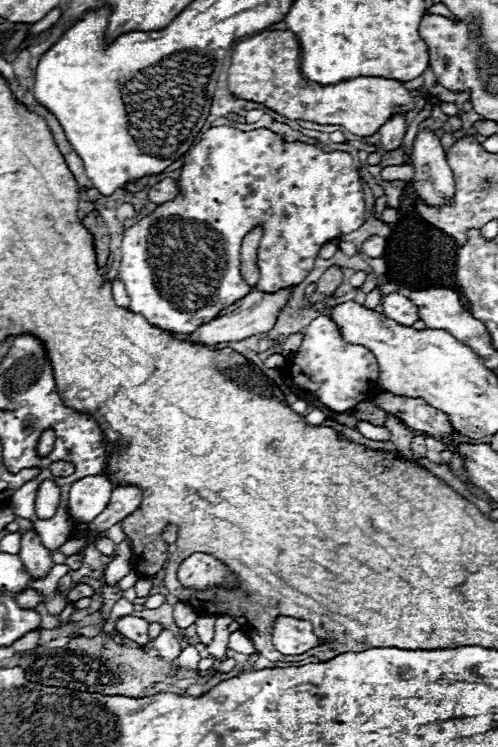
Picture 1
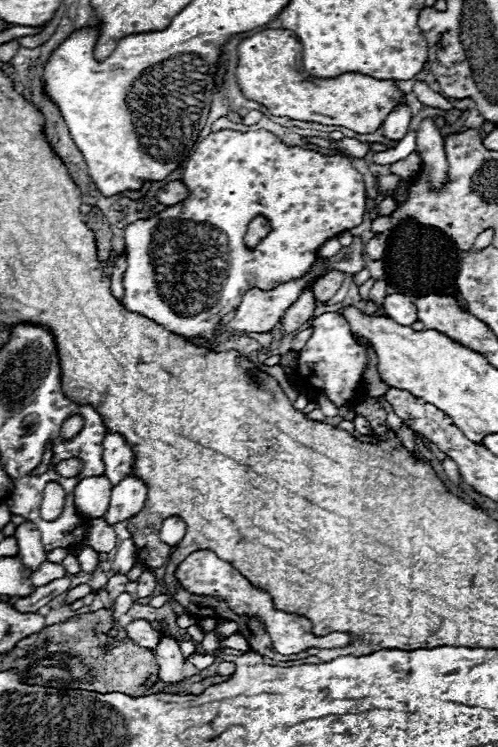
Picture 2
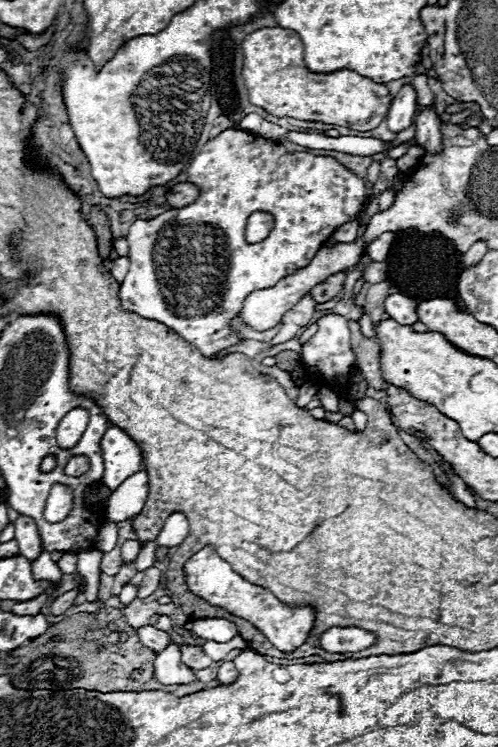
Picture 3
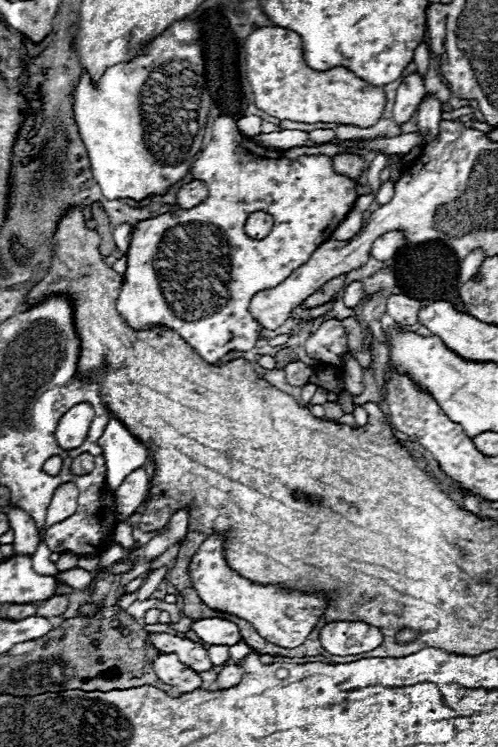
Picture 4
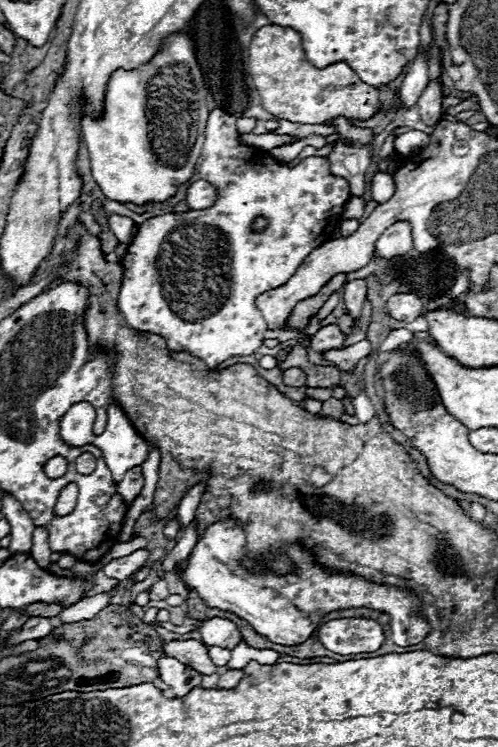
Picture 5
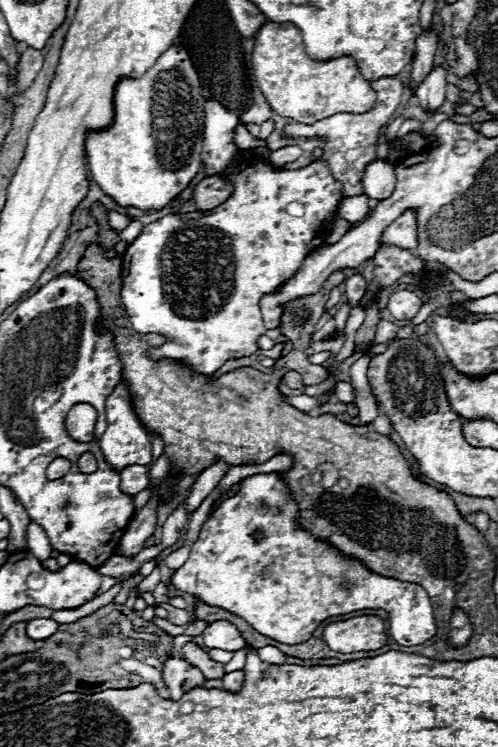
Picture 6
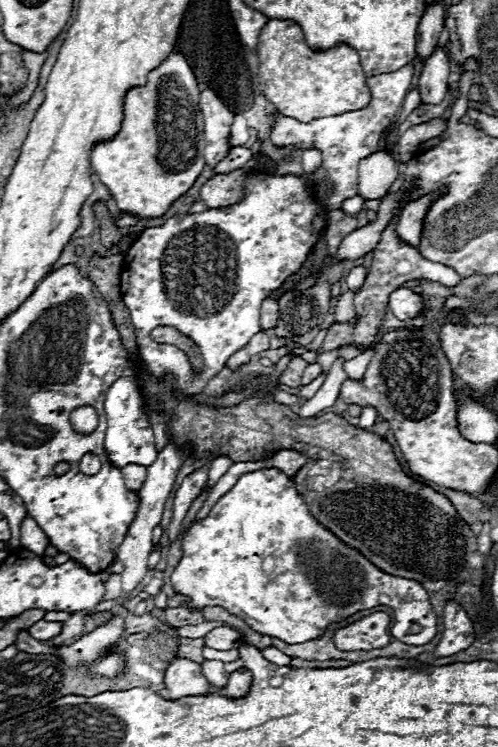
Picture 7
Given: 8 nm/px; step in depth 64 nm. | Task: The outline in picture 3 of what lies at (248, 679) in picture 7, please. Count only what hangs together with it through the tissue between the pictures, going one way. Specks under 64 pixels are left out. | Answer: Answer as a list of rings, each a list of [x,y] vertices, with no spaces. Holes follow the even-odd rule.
[[[222,662],[218,668],[218,682],[220,684],[232,684],[238,678],[238,670],[234,662]]]

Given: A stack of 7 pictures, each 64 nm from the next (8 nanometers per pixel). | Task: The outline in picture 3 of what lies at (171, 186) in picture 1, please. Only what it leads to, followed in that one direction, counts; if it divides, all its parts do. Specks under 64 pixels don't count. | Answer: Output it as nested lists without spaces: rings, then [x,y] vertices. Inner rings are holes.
[[[184,182],[184,184],[172,186],[170,192],[168,192],[168,196],[166,196],[166,200],[170,202],[172,208],[184,208],[184,206],[192,204],[198,198],[198,194],[200,194],[198,186],[190,184],[190,182]]]

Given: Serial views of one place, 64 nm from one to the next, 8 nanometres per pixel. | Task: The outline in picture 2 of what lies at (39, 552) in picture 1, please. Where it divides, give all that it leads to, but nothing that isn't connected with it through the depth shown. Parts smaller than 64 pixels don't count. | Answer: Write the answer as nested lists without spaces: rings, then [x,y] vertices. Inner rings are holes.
[[[24,520],[16,532],[16,542],[18,542],[18,556],[22,558],[24,566],[28,566],[32,572],[46,560],[46,552],[44,552],[44,546],[42,546],[42,540],[40,540],[40,532],[36,528],[34,522],[30,520]]]

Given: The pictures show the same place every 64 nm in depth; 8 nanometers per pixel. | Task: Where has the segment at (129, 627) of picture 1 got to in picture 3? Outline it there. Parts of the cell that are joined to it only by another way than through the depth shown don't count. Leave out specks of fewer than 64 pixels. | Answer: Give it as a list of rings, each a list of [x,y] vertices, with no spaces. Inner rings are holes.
[[[154,626],[138,628],[138,638],[140,638],[140,644],[142,644],[142,646],[152,648],[154,652],[164,650],[168,644],[174,644],[174,640],[172,640],[164,630],[158,630],[158,628],[154,628]]]

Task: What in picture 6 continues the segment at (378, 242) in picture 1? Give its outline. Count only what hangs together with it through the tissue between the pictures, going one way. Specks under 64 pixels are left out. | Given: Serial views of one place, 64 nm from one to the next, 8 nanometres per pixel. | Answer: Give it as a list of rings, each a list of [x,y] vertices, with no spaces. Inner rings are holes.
[[[406,210],[400,218],[396,218],[386,232],[382,234],[382,240],[386,244],[394,244],[398,248],[414,250],[418,246],[418,224],[416,224],[416,210]]]

